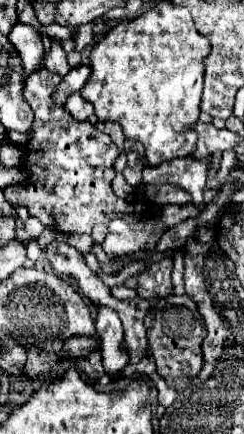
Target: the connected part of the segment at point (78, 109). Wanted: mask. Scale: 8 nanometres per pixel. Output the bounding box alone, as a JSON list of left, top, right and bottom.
[64,93,98,123]

